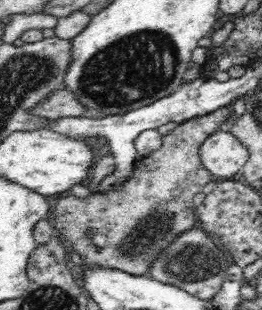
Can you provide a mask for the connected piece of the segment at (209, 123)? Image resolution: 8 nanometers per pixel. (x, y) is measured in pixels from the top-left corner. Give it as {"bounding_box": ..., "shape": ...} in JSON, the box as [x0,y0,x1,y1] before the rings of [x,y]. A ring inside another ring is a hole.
{"bounding_box":[53,104,233,276],"shape":[[[232,104],[220,106],[208,114],[191,118],[177,124],[177,128],[167,133],[160,148],[134,160],[130,176],[124,178],[118,186],[108,192],[95,192],[87,197],[69,195],[62,197],[53,212],[56,213],[56,231],[69,251],[76,250],[84,263],[94,267],[118,268],[134,276],[148,276],[151,263],[166,249],[173,238],[186,229],[198,226],[195,205],[192,203],[195,194],[214,180],[208,169],[201,163],[199,148],[205,140],[216,132],[224,122],[233,117]],[[82,234],[106,234],[106,246],[96,246],[102,236],[82,236]]]}

